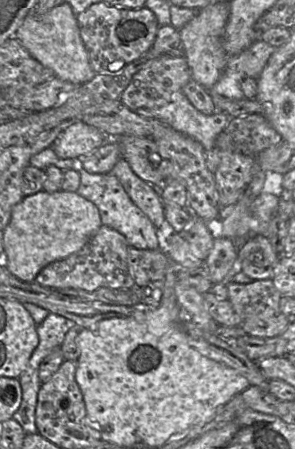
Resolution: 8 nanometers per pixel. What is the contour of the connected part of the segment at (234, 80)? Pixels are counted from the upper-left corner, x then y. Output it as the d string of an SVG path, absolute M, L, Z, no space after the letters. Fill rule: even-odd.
M259 38L240 54L229 56L219 80L208 90L211 96L243 100L245 95L240 85L242 79L251 77L258 80L276 49Z

